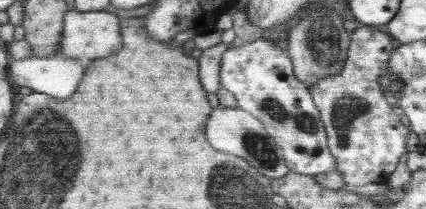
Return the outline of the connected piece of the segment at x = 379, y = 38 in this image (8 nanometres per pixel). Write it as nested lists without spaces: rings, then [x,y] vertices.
[[[361,23],[350,34],[348,57],[344,62],[343,71],[339,75],[318,80],[309,88],[326,130],[329,152],[337,160],[336,170],[341,174],[341,182],[344,186],[354,188],[354,190],[349,190],[350,192],[355,192],[356,188],[361,188],[365,184],[381,182],[385,176],[385,170],[387,170],[387,176],[391,176],[401,156],[407,152],[405,140],[407,140],[409,130],[405,130],[405,126],[399,120],[399,114],[393,112],[393,108],[387,104],[387,100],[383,98],[384,94],[381,94],[379,90],[379,78],[385,74],[390,56],[399,45],[401,42],[395,37],[391,38],[385,32],[375,30],[374,25]]]

